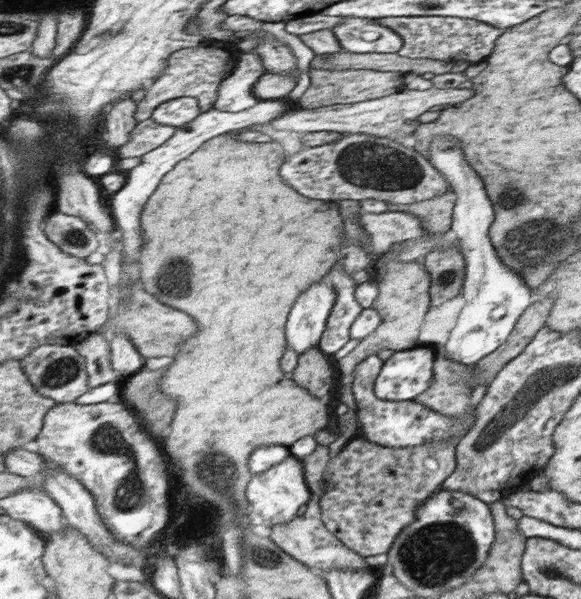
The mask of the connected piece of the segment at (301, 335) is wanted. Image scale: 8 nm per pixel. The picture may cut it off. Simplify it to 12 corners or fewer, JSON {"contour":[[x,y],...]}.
{"contour":[[310,287],[286,327],[298,354],[318,346],[337,294]]}

